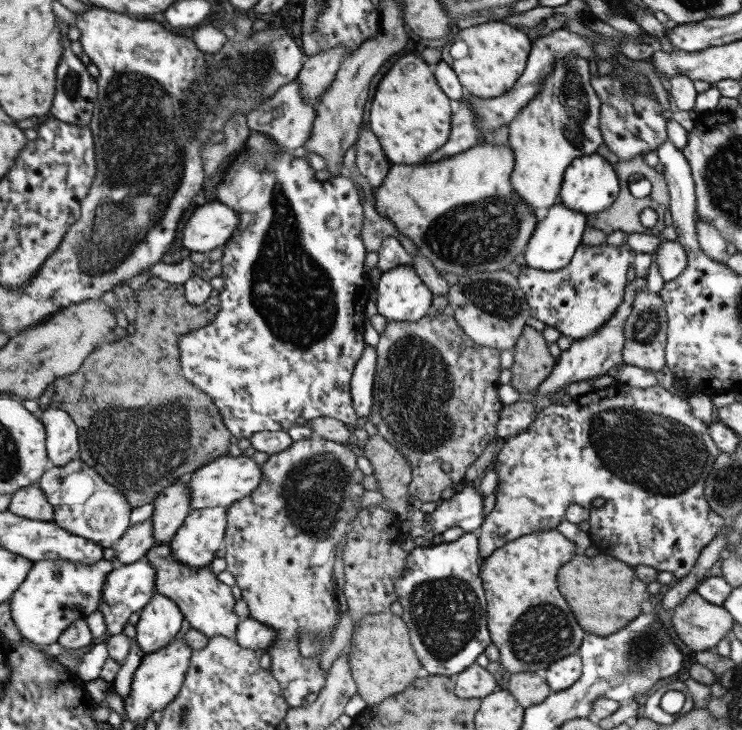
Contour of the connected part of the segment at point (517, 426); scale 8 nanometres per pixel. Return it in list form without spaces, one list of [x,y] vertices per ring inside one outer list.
[[[516,402],[504,405],[496,423],[496,434],[500,439],[520,434],[534,420],[536,407],[534,402]]]

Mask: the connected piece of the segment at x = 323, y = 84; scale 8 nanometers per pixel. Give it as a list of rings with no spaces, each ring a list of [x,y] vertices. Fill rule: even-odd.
[[[337,46],[322,52],[315,52],[304,58],[297,81],[305,100],[317,102],[323,96],[329,84],[334,80],[346,54],[350,52],[345,50],[345,46]]]

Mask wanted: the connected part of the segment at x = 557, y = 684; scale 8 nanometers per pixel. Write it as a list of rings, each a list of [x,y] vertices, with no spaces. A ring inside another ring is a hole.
[[[571,654],[553,663],[542,676],[553,692],[570,688],[582,677],[582,660],[579,654]]]

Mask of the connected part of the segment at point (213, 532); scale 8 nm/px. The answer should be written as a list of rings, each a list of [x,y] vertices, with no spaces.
[[[221,506],[191,509],[170,542],[176,560],[194,568],[210,566],[212,560],[216,557],[216,552],[223,548],[223,540],[227,529],[228,509],[228,507]]]

